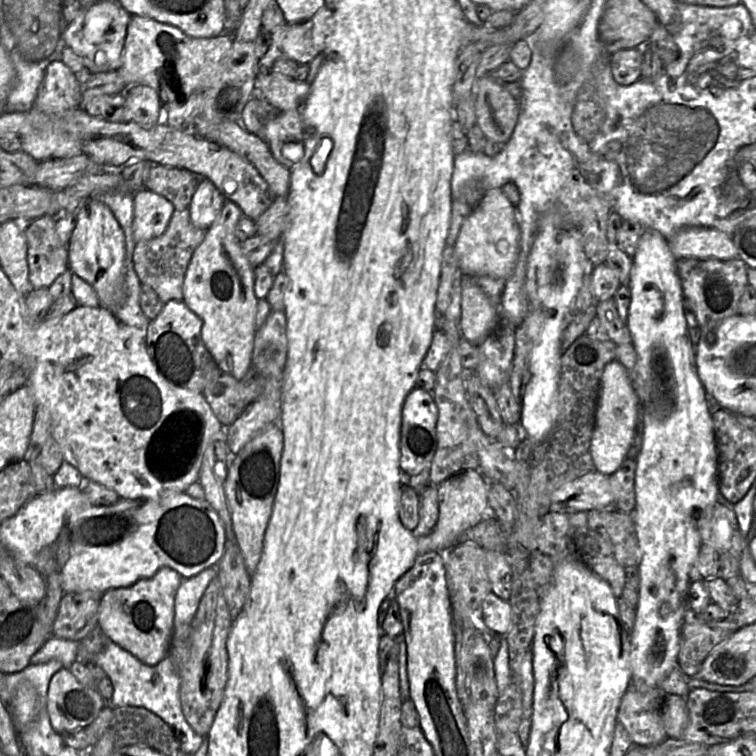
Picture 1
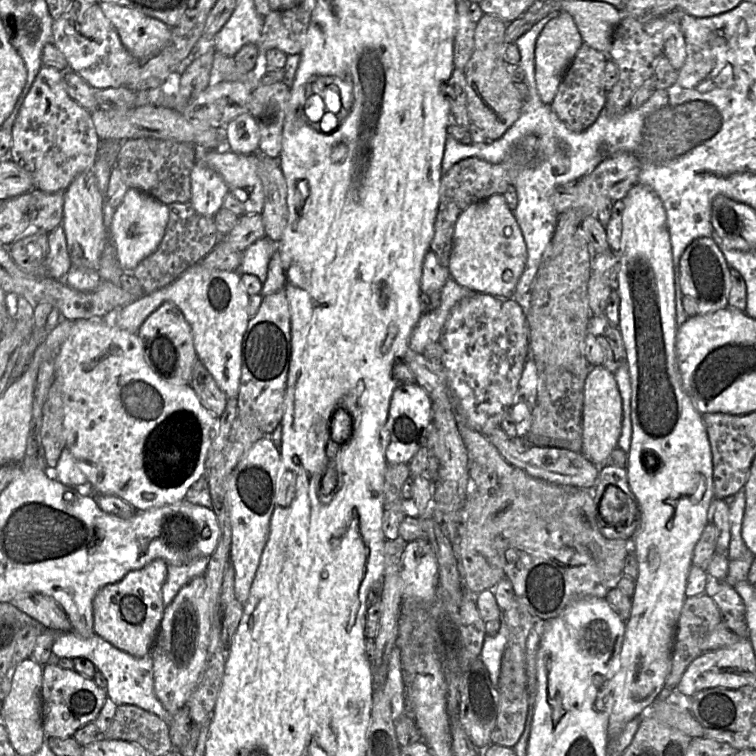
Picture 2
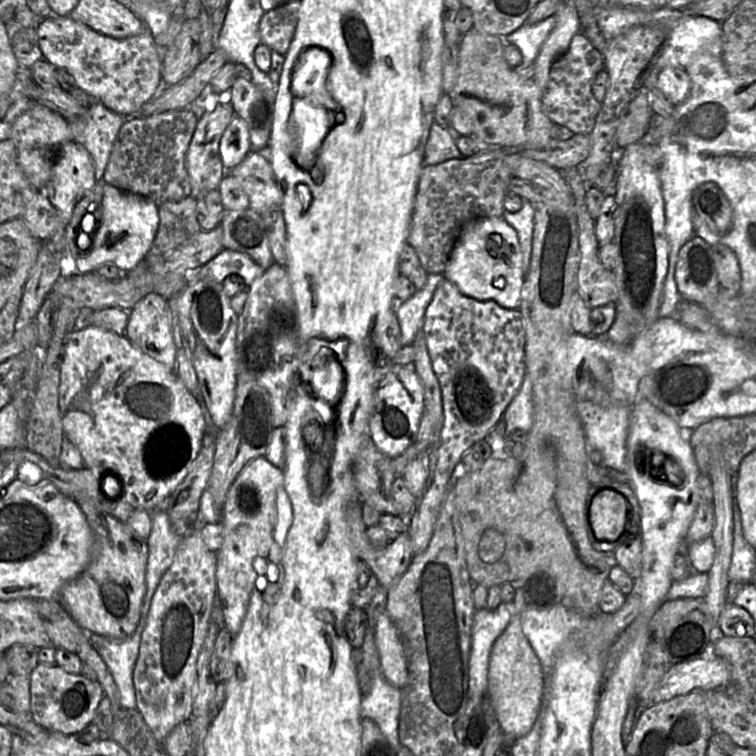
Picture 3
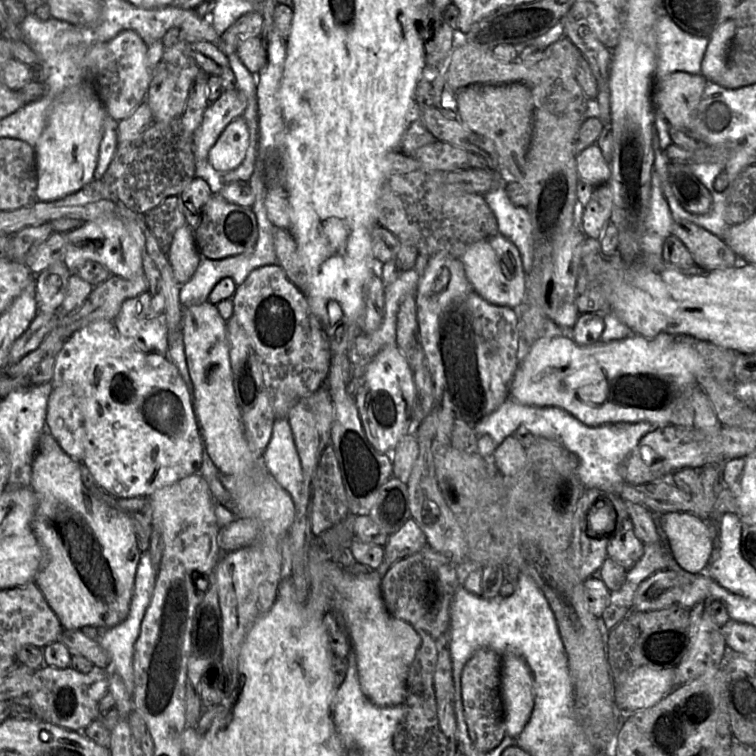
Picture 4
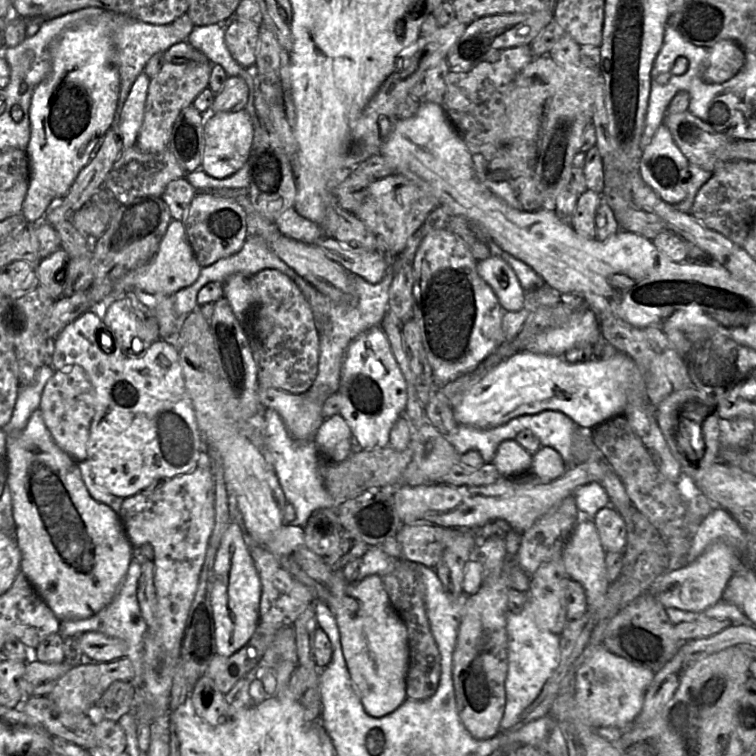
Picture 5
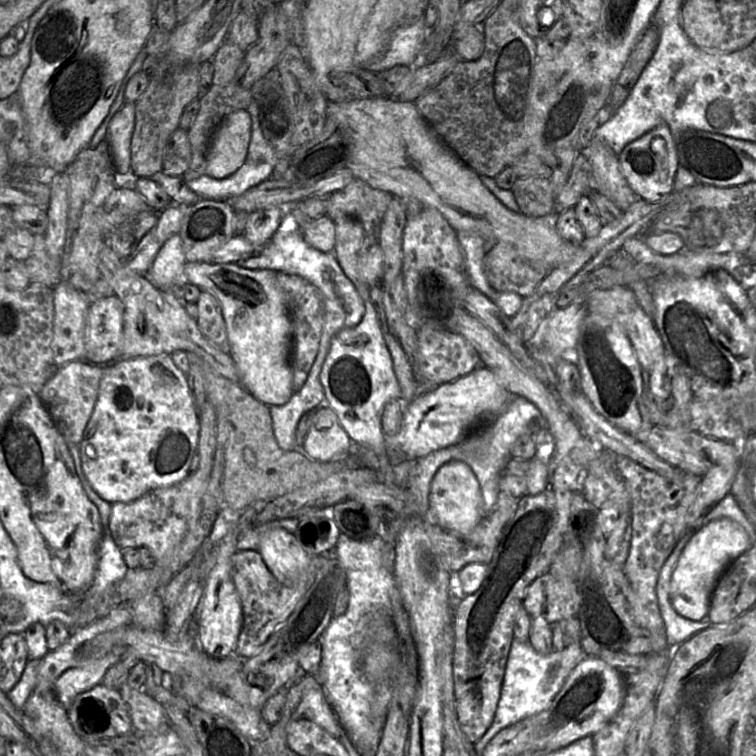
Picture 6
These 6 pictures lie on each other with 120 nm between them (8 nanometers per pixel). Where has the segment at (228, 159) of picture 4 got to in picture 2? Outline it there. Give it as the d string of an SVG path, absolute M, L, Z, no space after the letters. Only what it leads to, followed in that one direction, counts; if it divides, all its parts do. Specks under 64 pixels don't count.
M248 113L232 119L226 126L226 146L229 150L242 155L254 154L259 146L259 130Z

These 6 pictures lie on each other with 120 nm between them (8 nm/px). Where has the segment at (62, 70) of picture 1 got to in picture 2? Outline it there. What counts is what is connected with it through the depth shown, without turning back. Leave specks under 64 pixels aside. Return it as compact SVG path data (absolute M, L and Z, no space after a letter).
M45 65L40 67L10 130L12 143L8 159L31 175L34 189L44 192L64 191L79 174L93 170L100 140L90 112L68 95L63 72L54 67Z

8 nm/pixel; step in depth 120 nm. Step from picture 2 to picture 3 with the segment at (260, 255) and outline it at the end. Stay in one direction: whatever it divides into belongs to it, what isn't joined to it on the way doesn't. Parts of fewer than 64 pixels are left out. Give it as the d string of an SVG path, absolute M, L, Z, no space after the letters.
M224 249L196 272L191 273L189 283L199 280L222 283L231 274L236 274L241 276L249 287L264 271L249 255Z

